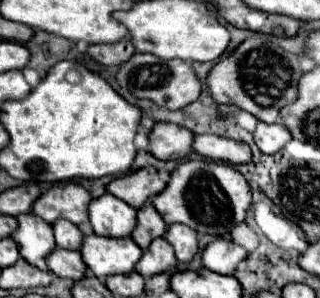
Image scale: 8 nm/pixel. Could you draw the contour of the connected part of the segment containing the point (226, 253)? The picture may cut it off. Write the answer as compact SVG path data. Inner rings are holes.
M214 240L206 248L202 248L200 256L204 268L218 274L232 274L238 262L242 262L248 256L248 252L230 240Z

